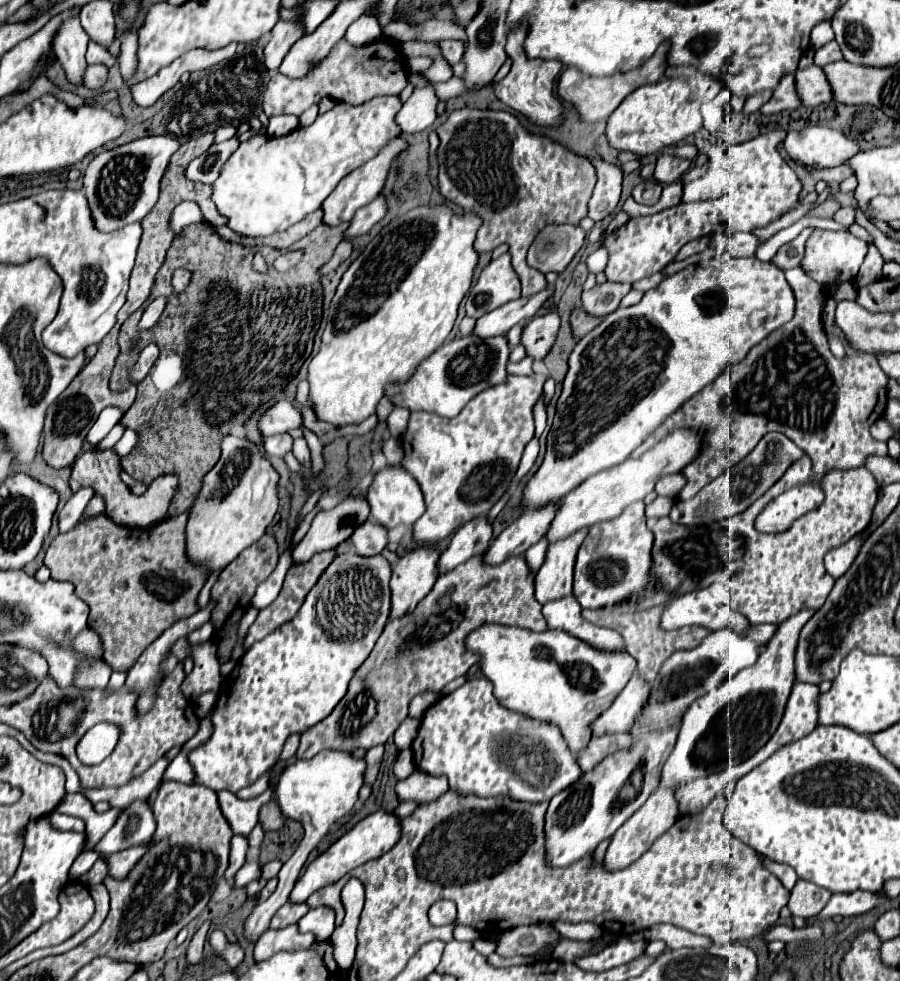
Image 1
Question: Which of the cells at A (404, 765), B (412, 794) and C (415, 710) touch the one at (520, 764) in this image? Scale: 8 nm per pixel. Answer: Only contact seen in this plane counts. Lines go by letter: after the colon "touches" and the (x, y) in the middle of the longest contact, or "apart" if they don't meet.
A: touches (413, 758)
B: touches (435, 776)
C: touches (428, 708)

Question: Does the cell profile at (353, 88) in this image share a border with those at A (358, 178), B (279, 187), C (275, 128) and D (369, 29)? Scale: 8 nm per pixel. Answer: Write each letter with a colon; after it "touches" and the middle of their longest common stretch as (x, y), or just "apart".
A: apart
B: touches (367, 100)
C: touches (285, 114)
D: touches (358, 45)

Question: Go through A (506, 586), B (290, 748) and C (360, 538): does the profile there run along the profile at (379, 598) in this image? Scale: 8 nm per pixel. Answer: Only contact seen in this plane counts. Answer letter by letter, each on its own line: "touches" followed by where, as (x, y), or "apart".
A: touches (348, 683)
B: touches (284, 744)
C: touches (364, 555)

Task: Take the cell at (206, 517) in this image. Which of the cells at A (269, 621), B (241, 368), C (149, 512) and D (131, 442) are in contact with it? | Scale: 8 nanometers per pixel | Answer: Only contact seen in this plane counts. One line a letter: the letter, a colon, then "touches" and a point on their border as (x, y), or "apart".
A: apart
B: touches (208, 471)
C: apart
D: apart

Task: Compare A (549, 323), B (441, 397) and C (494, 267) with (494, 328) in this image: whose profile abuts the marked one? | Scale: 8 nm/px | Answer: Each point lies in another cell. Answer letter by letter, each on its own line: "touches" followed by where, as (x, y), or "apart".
A: touches (532, 317)
B: touches (487, 337)
C: touches (498, 306)

